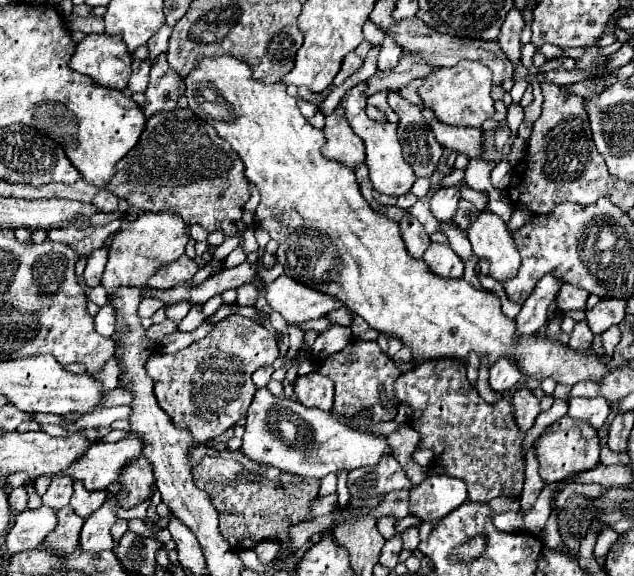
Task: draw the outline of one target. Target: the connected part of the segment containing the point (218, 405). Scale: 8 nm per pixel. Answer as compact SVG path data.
M230 314L206 338L192 342L176 354L154 352L146 362L146 374L154 380L158 406L170 416L174 426L190 430L194 442L206 444L246 416L256 392L252 374L258 368L272 366L278 356L272 332L252 318Z

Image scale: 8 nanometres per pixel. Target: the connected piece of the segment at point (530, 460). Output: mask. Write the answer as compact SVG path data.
M538 439L535 441L525 456L525 481L523 492L520 497L520 505L524 511L528 511L534 505L540 492L542 491L542 488L544 488L545 485L538 473L539 462L535 454L535 446L537 441Z

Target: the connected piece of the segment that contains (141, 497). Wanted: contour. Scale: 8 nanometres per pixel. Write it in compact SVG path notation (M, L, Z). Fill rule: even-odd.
M144 456L130 460L122 468L122 472L114 484L120 486L116 498L124 510L146 502L148 498L152 498L152 494L156 490L154 468L152 468L150 460L144 460Z

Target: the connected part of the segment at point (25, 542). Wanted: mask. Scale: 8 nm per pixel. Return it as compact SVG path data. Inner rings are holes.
M44 506L32 512L26 510L26 512L16 514L16 520L6 534L6 550L10 554L18 554L24 550L38 548L44 536L54 530L56 514L58 512L46 510Z

